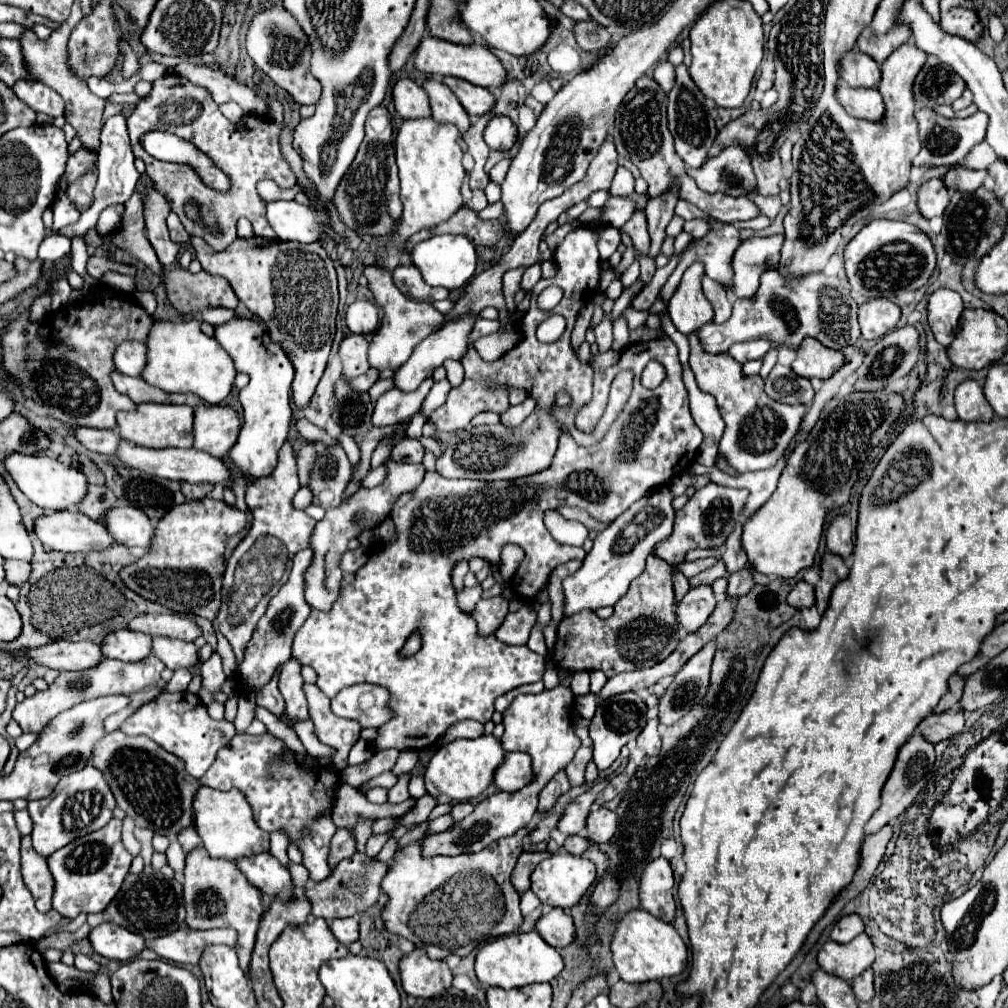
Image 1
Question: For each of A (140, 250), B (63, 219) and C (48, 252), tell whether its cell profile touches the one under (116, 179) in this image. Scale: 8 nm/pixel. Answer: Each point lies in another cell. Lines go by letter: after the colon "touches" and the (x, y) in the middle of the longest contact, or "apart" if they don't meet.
A: touches (128, 198)
B: touches (68, 224)
C: touches (62, 235)

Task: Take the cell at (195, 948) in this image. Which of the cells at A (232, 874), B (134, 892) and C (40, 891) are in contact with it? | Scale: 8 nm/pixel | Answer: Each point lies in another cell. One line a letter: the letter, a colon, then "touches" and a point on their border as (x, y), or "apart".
A: touches (219, 927)
B: touches (163, 935)
C: apart

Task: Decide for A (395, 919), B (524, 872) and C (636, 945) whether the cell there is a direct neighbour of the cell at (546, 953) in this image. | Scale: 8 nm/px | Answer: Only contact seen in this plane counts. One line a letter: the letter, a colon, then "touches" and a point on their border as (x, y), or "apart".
A: touches (497, 936)
B: apart
C: apart

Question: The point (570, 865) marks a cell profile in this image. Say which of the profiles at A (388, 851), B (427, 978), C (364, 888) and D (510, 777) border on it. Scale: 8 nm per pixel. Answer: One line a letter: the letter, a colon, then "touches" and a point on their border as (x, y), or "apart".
A: apart
B: apart
C: apart
D: apart

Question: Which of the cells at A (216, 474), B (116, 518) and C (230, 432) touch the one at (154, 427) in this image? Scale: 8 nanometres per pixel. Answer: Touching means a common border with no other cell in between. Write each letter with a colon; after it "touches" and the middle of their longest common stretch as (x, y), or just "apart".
A: touches (154, 448)
B: apart
C: touches (192, 427)

